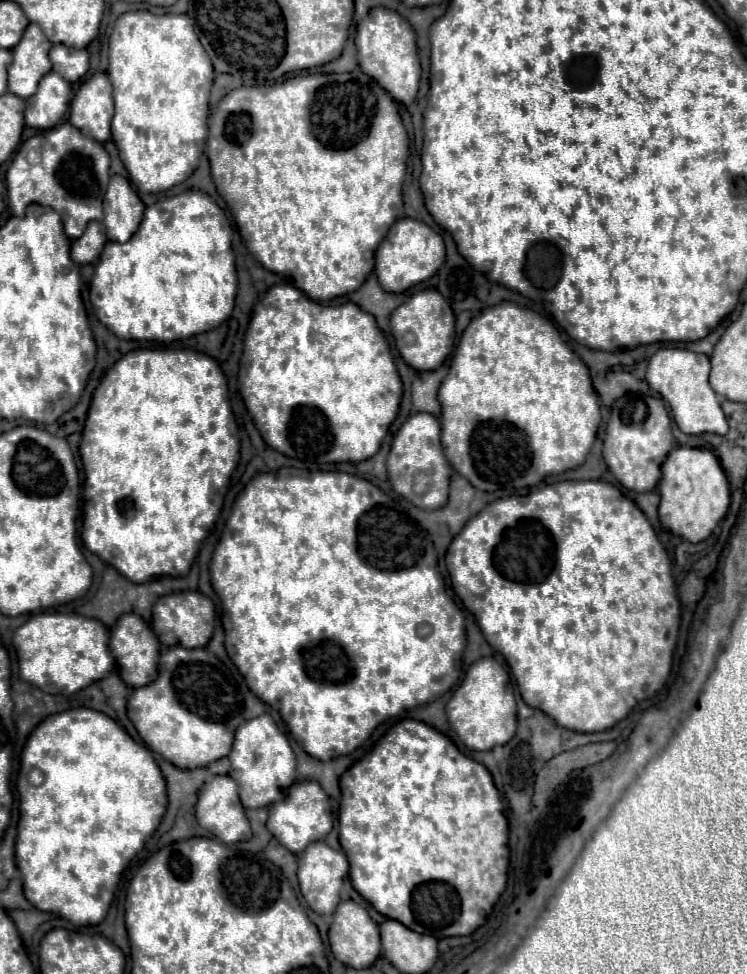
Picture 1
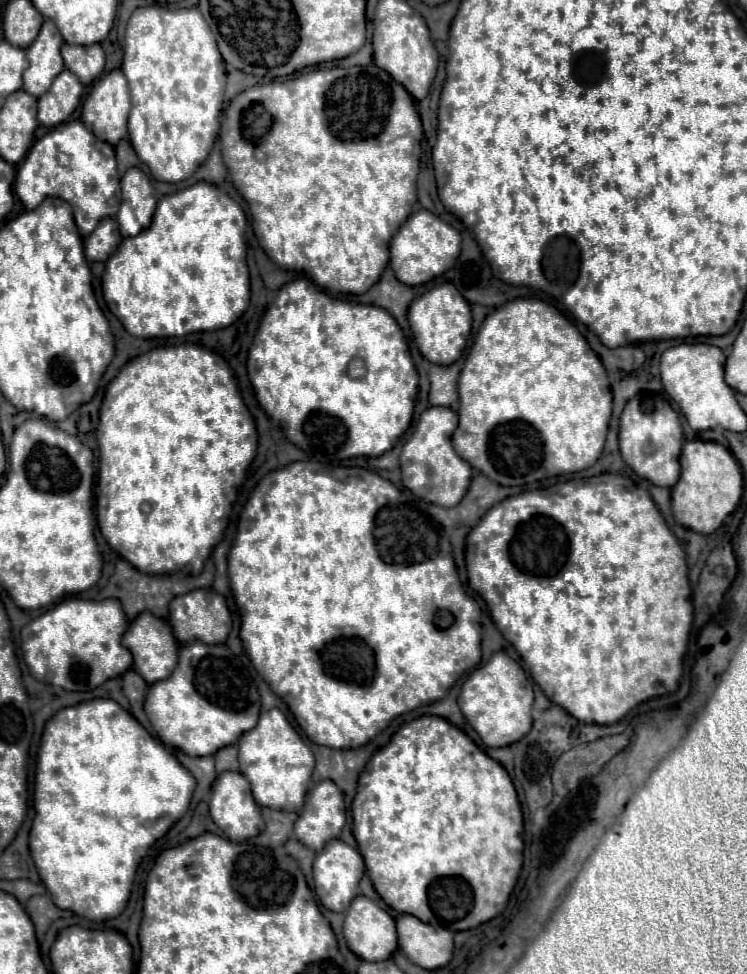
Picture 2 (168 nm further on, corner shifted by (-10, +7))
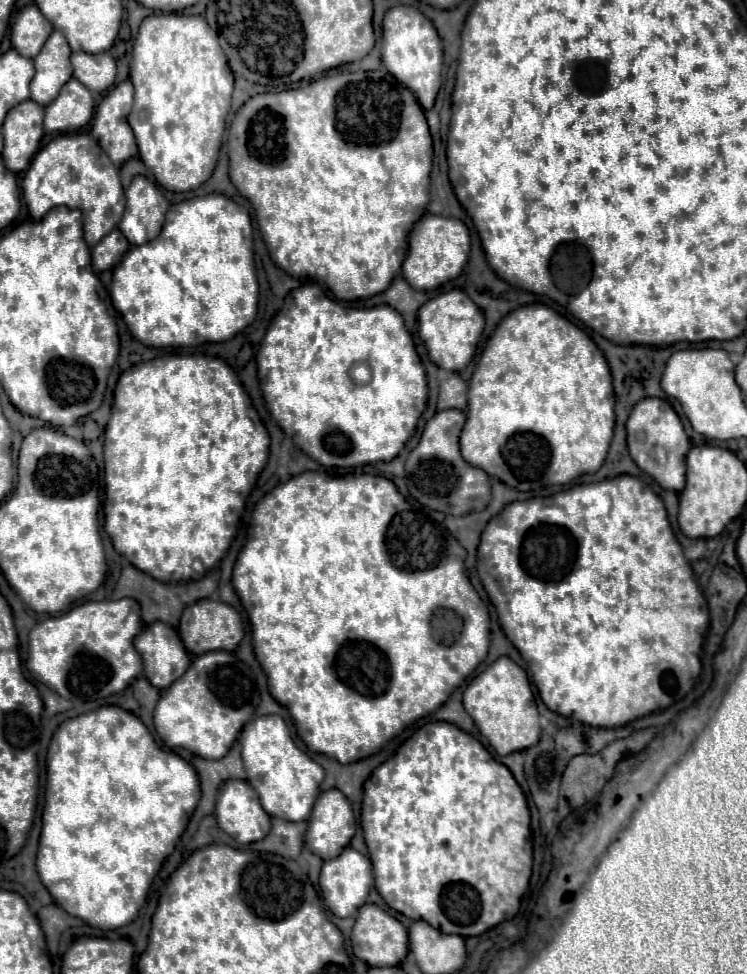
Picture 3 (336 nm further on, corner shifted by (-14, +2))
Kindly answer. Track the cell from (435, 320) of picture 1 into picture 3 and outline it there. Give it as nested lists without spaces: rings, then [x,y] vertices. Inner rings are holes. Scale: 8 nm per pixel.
[[[462,290],[444,292],[422,304],[422,308],[418,310],[418,334],[428,348],[430,360],[444,370],[460,372],[468,366],[468,362],[476,352],[482,330],[484,330],[484,314]]]

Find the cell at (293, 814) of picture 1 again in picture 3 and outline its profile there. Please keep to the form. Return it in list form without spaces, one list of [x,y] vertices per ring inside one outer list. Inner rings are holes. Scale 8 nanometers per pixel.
[[[340,790],[322,792],[314,804],[306,830],[306,846],[322,860],[330,860],[346,848],[356,832],[352,806]]]

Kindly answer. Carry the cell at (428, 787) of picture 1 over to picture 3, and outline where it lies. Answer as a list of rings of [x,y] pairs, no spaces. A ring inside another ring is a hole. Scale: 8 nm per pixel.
[[[430,722],[424,724],[410,740],[406,740],[400,750],[394,756],[394,762],[384,762],[380,764],[372,776],[364,784],[364,800],[362,800],[362,830],[364,830],[364,840],[370,852],[370,860],[374,864],[374,880],[376,880],[376,890],[380,896],[390,904],[392,910],[402,912],[404,916],[412,920],[424,920],[430,926],[438,928],[440,932],[454,932],[458,936],[480,936],[488,928],[498,926],[504,920],[510,920],[518,914],[520,910],[520,900],[528,888],[530,874],[532,874],[532,844],[528,842],[530,838],[530,810],[526,804],[526,798],[522,794],[522,788],[514,780],[512,772],[496,762],[490,752],[470,734],[460,730],[458,726],[450,722]]]

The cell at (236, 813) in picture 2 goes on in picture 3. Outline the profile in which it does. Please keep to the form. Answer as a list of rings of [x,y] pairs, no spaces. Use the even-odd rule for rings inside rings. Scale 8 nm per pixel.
[[[244,780],[224,782],[214,816],[218,826],[238,844],[258,842],[270,832],[270,816],[260,806],[258,794]]]

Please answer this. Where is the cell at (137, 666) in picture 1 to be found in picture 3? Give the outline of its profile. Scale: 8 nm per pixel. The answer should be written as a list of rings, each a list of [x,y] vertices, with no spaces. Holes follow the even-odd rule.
[[[154,622],[146,626],[142,634],[136,636],[134,648],[144,662],[144,674],[156,688],[168,688],[174,680],[186,672],[192,656],[186,652],[178,630],[164,622]]]

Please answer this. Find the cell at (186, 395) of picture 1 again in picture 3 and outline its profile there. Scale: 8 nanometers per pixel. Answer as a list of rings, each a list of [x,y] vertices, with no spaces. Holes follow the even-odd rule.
[[[170,354],[170,356],[160,356],[150,362],[140,362],[126,370],[114,390],[114,406],[112,406],[112,416],[108,420],[106,432],[104,432],[104,480],[106,502],[104,502],[104,530],[112,538],[112,544],[116,552],[128,558],[138,570],[150,574],[156,580],[162,582],[190,582],[190,580],[200,580],[216,562],[222,560],[222,556],[228,552],[232,540],[236,534],[240,516],[244,512],[244,502],[262,472],[264,464],[268,462],[268,446],[270,446],[270,436],[252,406],[252,400],[248,398],[244,386],[240,384],[238,376],[234,370],[220,358],[214,356],[200,356],[200,354]]]

